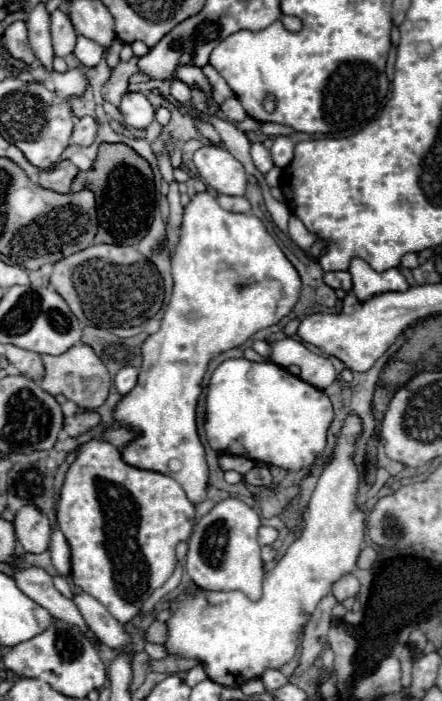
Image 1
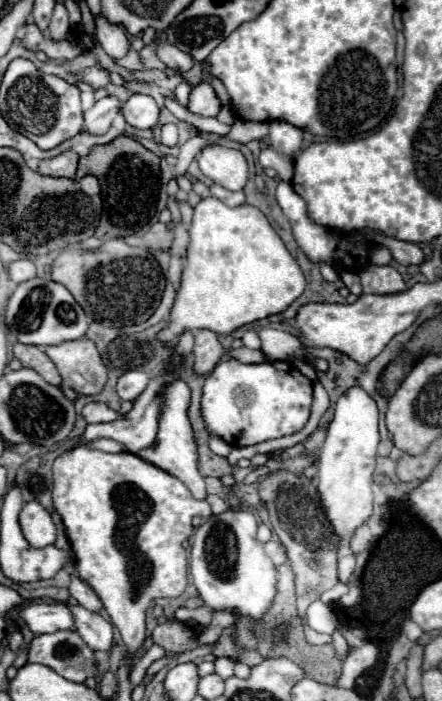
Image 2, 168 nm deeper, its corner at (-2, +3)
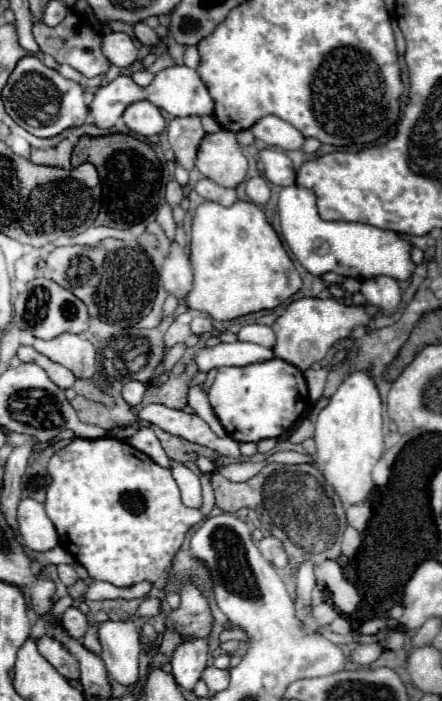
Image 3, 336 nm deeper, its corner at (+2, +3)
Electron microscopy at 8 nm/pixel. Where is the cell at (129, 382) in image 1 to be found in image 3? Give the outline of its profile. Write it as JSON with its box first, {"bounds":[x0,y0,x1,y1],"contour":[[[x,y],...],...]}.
{"bounds":[121,381,147,407],"contour":[[[127,381],[125,385],[123,385],[123,389],[121,389],[121,395],[123,395],[123,399],[131,405],[131,407],[135,407],[135,405],[139,405],[141,401],[143,401],[143,393],[147,391],[147,385],[145,383],[139,383],[139,381]]]}

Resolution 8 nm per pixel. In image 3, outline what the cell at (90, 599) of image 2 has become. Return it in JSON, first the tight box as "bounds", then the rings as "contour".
{"bounds":[57,565,77,587],"contour":[[[59,565],[57,567],[59,569],[59,579],[67,585],[67,587],[71,587],[71,585],[75,585],[77,583],[77,573],[75,573],[75,569],[71,567],[71,565]]]}

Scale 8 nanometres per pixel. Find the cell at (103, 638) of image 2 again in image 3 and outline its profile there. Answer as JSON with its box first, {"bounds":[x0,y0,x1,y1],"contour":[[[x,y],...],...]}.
{"bounds":[99,617,139,685],"contour":[[[133,617],[125,621],[99,623],[99,641],[103,647],[101,659],[109,675],[121,685],[135,685],[139,681],[139,633]]]}

